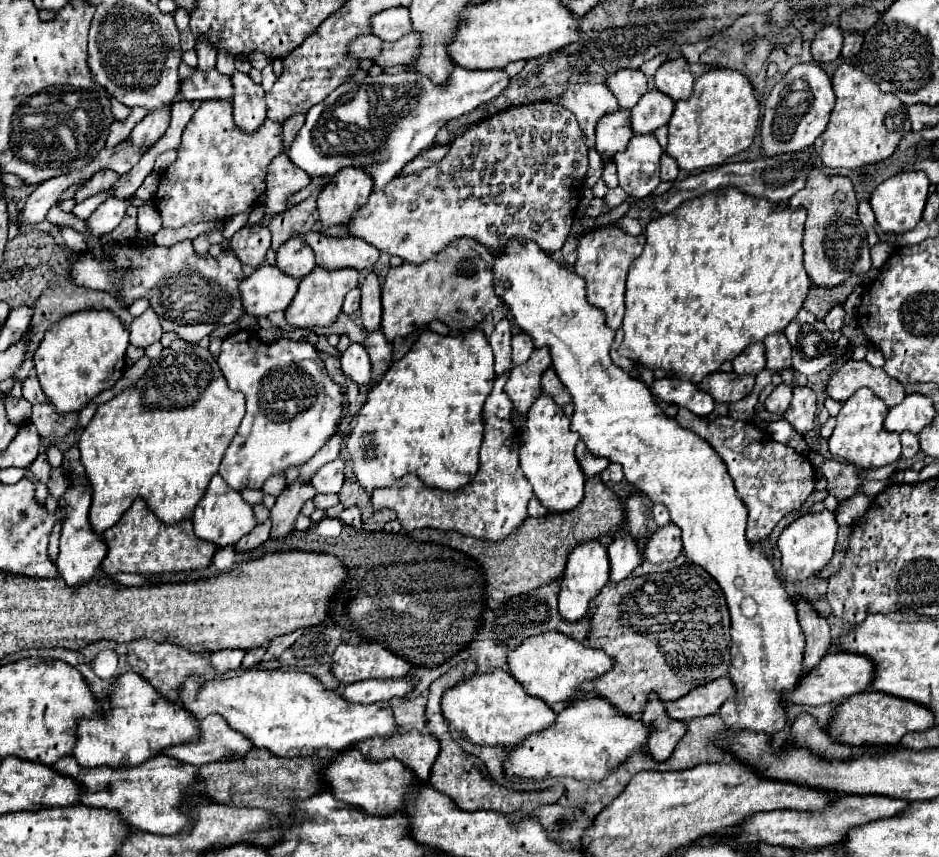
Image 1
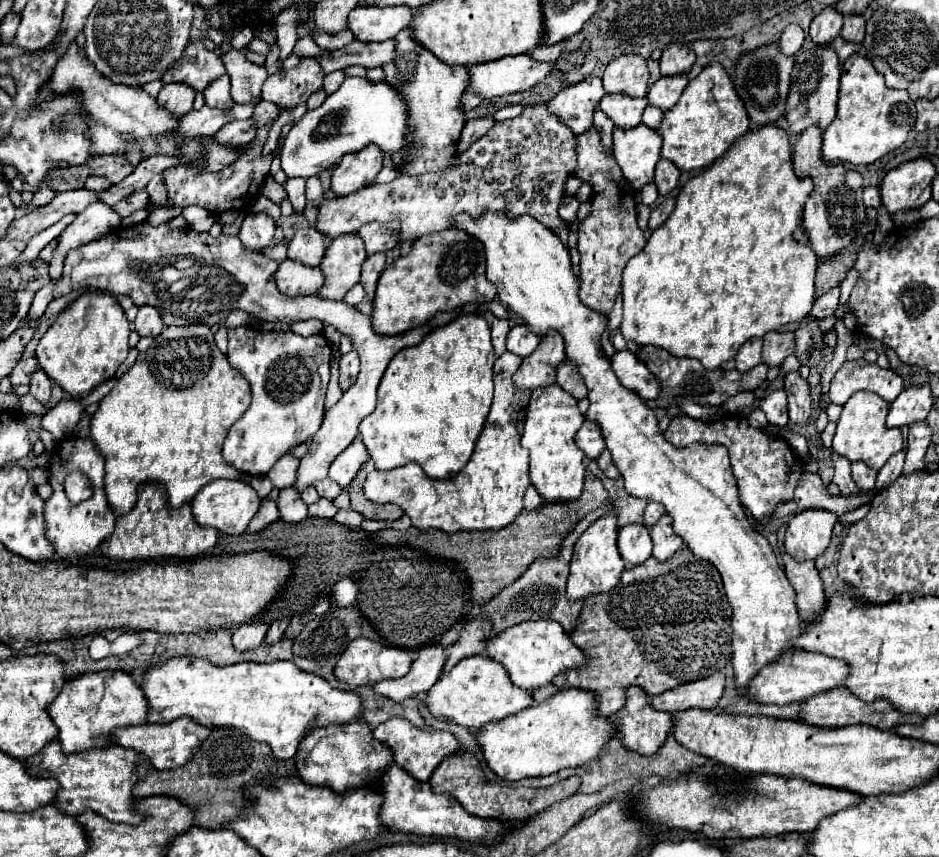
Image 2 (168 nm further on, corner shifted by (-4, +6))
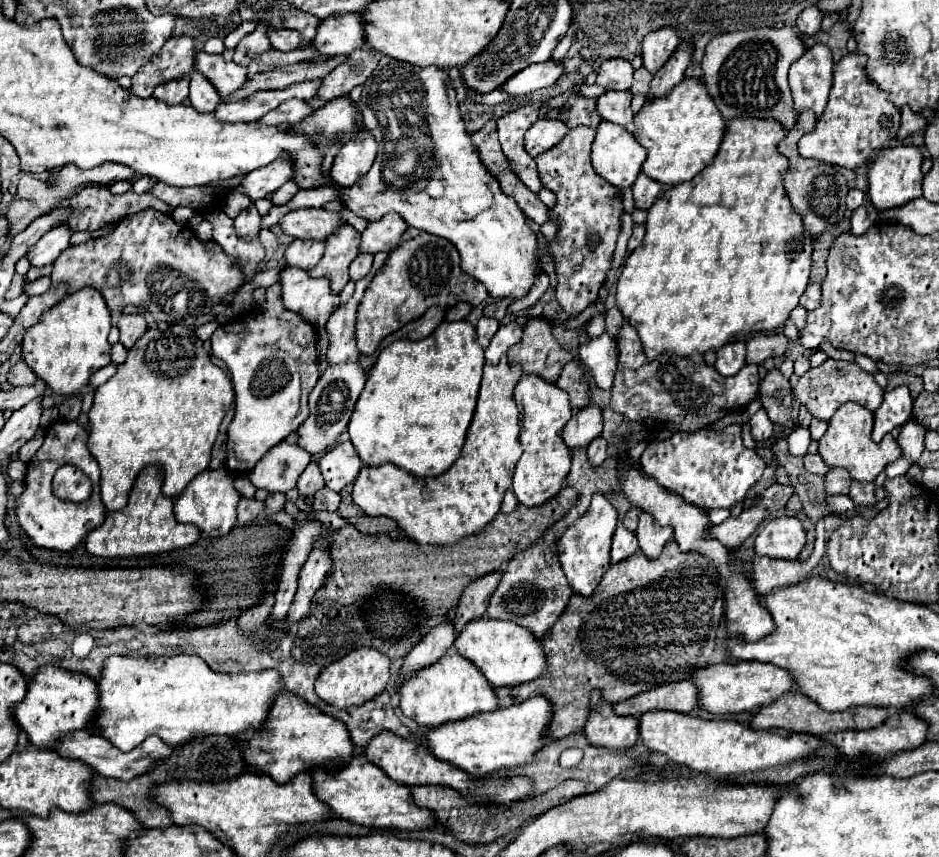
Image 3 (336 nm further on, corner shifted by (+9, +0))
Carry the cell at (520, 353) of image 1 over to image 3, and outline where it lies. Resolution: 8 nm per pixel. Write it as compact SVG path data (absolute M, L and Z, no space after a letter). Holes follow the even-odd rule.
M517 321L501 325L499 331L495 333L495 337L491 339L491 345L485 349L485 359L491 361L493 365L497 365L501 355L505 355L511 345L519 343L521 335L523 335L523 327Z

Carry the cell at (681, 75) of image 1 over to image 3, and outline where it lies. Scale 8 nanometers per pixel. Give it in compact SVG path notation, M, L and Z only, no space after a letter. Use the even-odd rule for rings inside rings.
M663 27L647 33L641 43L641 57L645 69L651 73L661 69L661 65L665 65L665 61L673 55L677 45L679 45L679 37L671 27Z

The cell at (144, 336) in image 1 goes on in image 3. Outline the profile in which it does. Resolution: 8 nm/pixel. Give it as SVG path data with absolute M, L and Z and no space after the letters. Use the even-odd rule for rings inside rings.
M129 313L129 315L121 315L119 321L117 321L117 327L119 327L119 341L125 349L131 349L135 345L135 339L139 339L145 329L147 329L147 323L141 315L135 315L135 313Z

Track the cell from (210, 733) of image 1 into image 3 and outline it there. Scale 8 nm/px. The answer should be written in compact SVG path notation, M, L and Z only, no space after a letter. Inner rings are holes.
M73 731L63 735L57 745L53 747L53 751L57 751L61 757L65 759L75 759L85 763L87 767L91 767L95 773L103 775L103 777L113 777L113 779L133 779L141 773L145 773L149 767L153 767L153 763L157 759L161 759L161 755L169 755L169 751L173 751L173 747L165 747L165 743L161 743L159 739L145 739L145 743L141 743L141 747L137 747L137 751L117 751L117 747L113 747L111 743L105 743L101 739L101 735L91 733L91 731Z

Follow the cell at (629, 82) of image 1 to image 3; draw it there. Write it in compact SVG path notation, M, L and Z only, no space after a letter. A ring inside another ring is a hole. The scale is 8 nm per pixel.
M609 59L597 73L597 83L605 89L629 89L633 83L633 67L625 59Z

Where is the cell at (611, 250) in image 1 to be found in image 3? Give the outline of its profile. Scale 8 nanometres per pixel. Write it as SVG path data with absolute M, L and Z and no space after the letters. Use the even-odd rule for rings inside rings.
M575 127L569 131L553 149L541 153L535 157L537 169L539 169L539 179L543 187L551 189L557 197L555 207L549 209L549 219L557 223L557 235L549 243L549 255L555 261L557 269L557 301L567 311L569 315L581 313L585 307L597 301L597 293L607 277L607 271L611 269L611 259L617 243L617 235L621 229L621 211L623 211L623 201L621 201L621 191L613 185L609 185L605 179L597 177L591 165L591 143L593 143L595 129L591 127Z

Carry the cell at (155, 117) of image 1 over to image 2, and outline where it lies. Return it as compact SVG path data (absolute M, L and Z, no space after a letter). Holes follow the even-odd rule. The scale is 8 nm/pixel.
M166 83L156 101L162 109L166 109L170 115L174 117L182 117L186 115L190 109L192 109L192 103L194 103L194 89L186 87L186 85L178 85L178 83Z

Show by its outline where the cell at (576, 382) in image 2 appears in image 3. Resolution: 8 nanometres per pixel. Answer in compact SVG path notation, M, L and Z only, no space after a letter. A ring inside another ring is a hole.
M567 363L561 371L559 381L555 383L557 387L561 387L563 391L569 393L571 399L571 407L583 409L585 405L591 403L591 391L589 391L589 377L585 375L585 371L577 365L577 363Z

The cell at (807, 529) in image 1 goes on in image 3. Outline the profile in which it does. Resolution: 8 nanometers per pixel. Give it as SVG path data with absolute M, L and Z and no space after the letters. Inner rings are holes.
M777 517L767 521L755 537L755 553L773 559L797 559L805 545L805 531L797 517Z

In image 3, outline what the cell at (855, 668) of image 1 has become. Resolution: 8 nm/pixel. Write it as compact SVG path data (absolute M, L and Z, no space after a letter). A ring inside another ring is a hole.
M735 661L735 663L715 663L701 667L693 673L691 681L697 687L699 709L707 713L741 713L755 711L765 703L781 697L795 689L795 683L789 671L779 669L775 665L759 663L759 661Z

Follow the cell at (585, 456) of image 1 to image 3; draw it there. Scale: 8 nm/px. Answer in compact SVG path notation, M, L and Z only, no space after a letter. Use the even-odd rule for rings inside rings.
M587 405L567 421L563 429L563 439L571 449L587 447L595 437L601 435L601 429L603 429L601 409L597 405Z

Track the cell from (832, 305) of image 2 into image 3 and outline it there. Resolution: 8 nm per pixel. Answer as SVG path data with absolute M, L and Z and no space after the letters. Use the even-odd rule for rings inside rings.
M809 283L803 297L801 297L801 305L807 311L813 311L819 307L819 303L821 303L821 287L819 287L819 283Z

